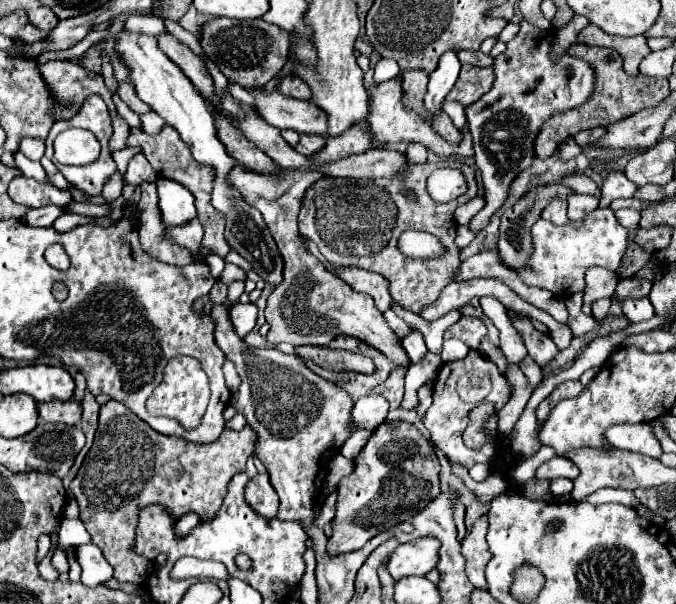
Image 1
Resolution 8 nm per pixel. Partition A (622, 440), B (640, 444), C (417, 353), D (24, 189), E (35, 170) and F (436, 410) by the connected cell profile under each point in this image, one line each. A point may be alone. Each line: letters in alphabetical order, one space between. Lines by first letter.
A B
C
D
E
F

